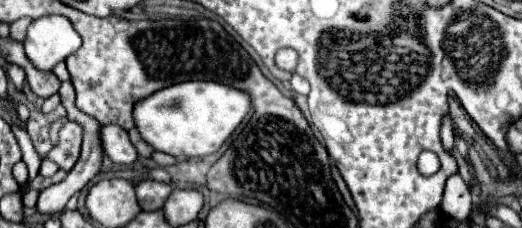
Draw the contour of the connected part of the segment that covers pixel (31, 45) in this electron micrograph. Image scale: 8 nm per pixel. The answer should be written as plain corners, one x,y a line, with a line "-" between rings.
44,16
30,24
24,50
28,60
40,72
52,72
58,62
64,62
82,46
78,32
64,16

